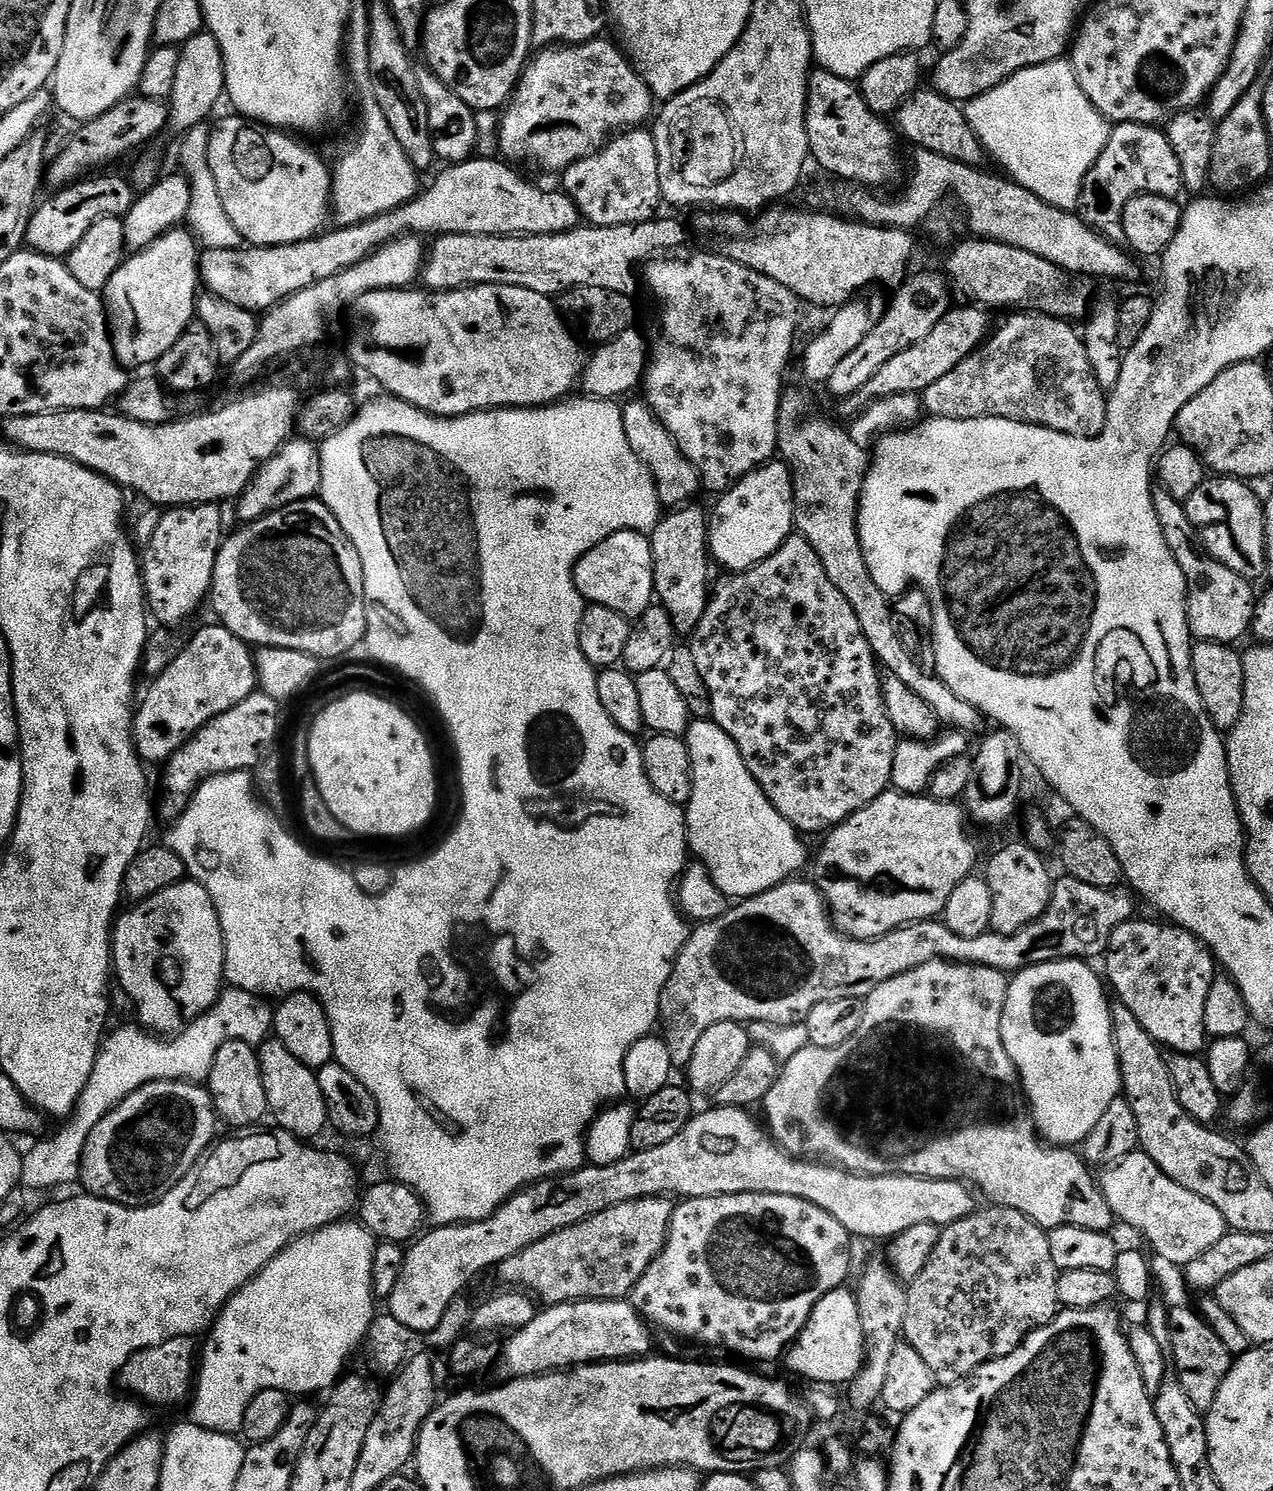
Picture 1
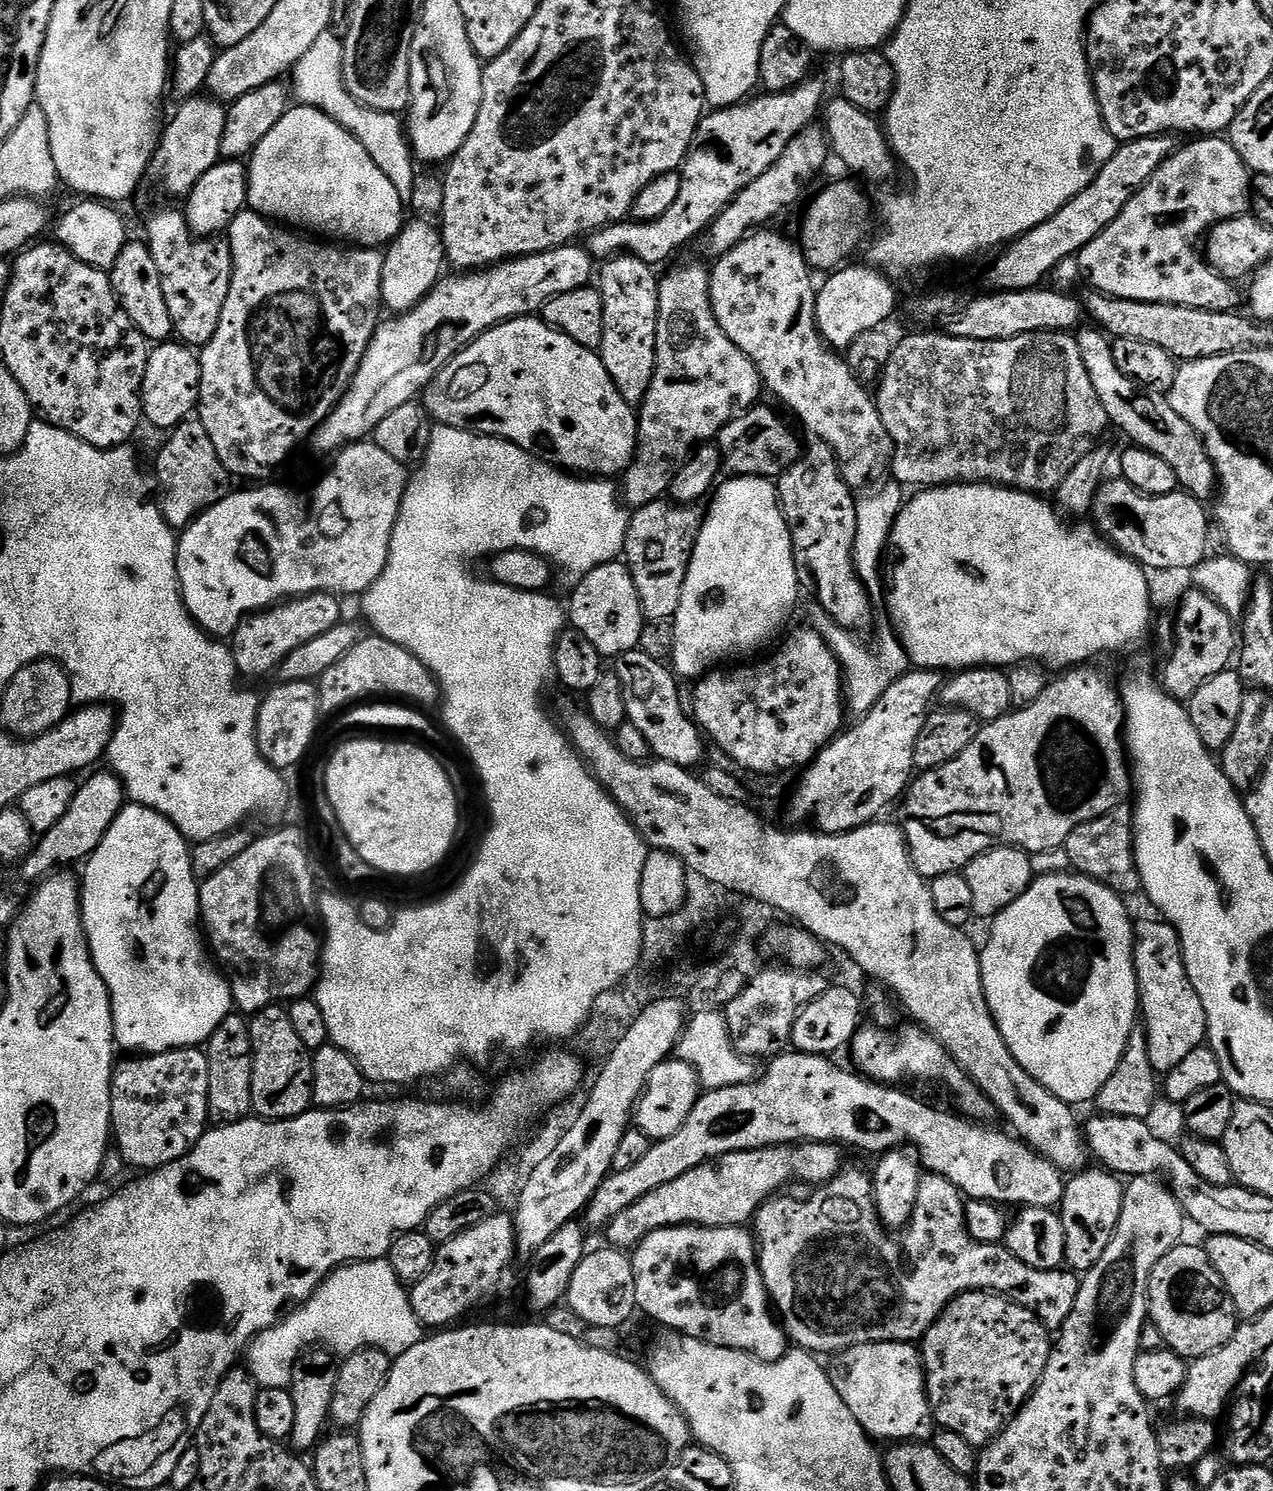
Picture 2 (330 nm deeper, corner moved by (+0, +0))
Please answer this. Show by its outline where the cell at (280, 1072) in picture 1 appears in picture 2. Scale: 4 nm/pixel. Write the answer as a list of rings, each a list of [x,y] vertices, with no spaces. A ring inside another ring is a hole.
[[[280,1006],[264,1008],[251,1017],[248,1028],[252,1036],[253,1056],[251,1111],[261,1120],[294,1120],[303,1112],[309,1111],[313,1107],[312,1052],[306,1046],[302,1046],[302,1041],[298,1039],[298,1033],[294,1030],[287,1011]]]

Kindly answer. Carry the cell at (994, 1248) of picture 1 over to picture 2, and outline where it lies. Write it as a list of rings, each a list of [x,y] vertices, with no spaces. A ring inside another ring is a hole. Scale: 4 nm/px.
[[[990,1291],[964,1292],[958,1298],[954,1298],[946,1306],[946,1310],[941,1314],[940,1319],[934,1322],[934,1326],[930,1326],[930,1330],[924,1335],[923,1341],[919,1345],[920,1355],[924,1357],[924,1381],[928,1384],[928,1401],[932,1407],[935,1423],[943,1431],[958,1434],[963,1440],[970,1442],[970,1446],[974,1446],[977,1450],[987,1448],[999,1436],[1004,1426],[1009,1424],[1020,1413],[1020,1408],[1032,1396],[1032,1392],[1038,1386],[1038,1382],[1046,1370],[1046,1362],[1050,1358],[1053,1347],[1054,1340],[1050,1335],[1050,1329],[1030,1309],[1008,1299],[1007,1296]]]

